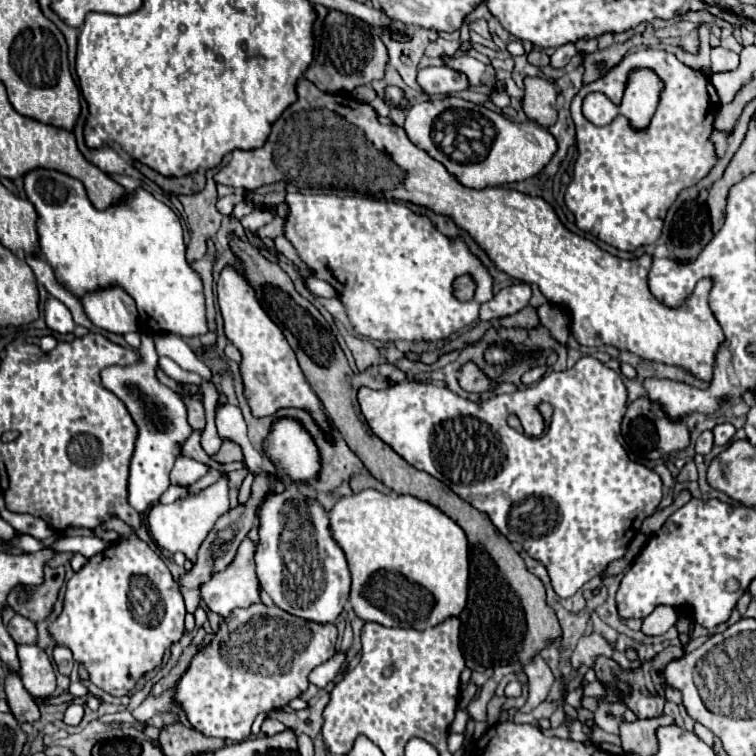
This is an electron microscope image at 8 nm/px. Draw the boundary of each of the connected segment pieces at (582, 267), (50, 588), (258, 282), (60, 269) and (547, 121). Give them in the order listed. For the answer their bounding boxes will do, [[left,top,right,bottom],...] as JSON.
[[215,78,725,382],[7,566,65,622],[231,238,561,672],[23,168,207,336],[523,78,557,128]]

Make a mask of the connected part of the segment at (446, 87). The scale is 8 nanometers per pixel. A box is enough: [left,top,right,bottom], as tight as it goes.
[417,66,469,96]

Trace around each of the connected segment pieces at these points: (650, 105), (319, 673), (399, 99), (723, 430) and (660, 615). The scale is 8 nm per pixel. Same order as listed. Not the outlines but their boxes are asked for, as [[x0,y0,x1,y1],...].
[[618,68,664,128],[309,652,347,688],[385,86,407,106],[713,422,735,446],[643,606,677,636]]

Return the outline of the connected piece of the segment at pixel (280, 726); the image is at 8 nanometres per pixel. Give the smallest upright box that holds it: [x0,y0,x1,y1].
[261,718,287,736]

